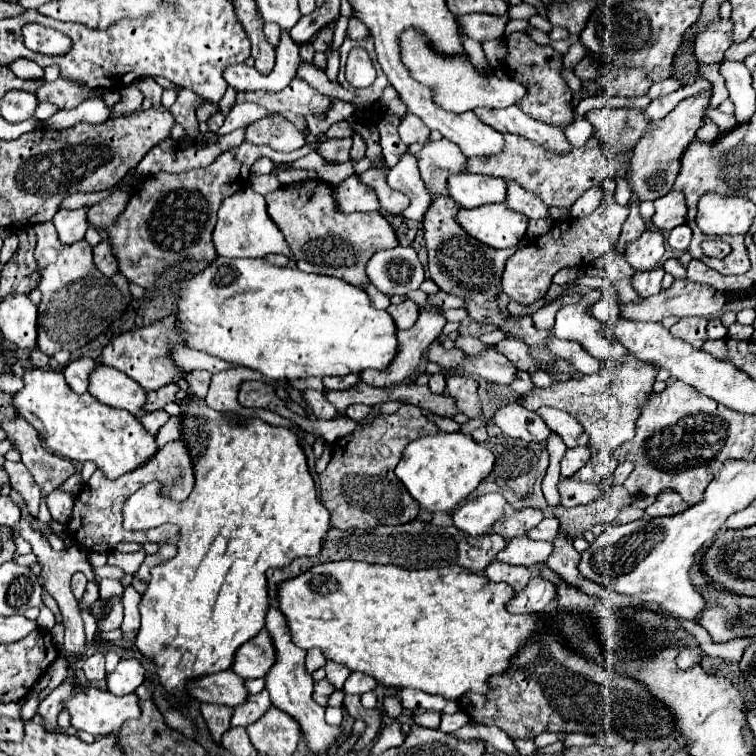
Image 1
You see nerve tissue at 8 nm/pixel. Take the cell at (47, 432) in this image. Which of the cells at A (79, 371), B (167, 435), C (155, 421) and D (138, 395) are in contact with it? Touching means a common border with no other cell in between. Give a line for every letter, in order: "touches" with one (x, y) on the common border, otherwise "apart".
A: touches (69, 385)
B: touches (155, 442)
C: touches (144, 428)
D: touches (112, 406)

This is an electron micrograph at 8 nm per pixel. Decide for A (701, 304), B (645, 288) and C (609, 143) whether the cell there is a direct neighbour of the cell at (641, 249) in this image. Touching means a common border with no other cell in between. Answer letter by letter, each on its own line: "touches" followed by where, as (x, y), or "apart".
A: apart
B: touches (646, 270)
C: apart

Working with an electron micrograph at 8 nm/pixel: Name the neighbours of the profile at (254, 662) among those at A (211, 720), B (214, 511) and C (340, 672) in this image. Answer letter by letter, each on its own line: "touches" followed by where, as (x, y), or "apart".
A: apart
B: touches (242, 644)
C: apart

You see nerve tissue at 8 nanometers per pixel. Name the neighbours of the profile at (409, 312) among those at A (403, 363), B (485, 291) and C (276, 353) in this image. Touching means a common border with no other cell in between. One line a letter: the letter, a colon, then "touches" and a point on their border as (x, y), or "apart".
A: touches (411, 325)
B: apart
C: touches (392, 317)

